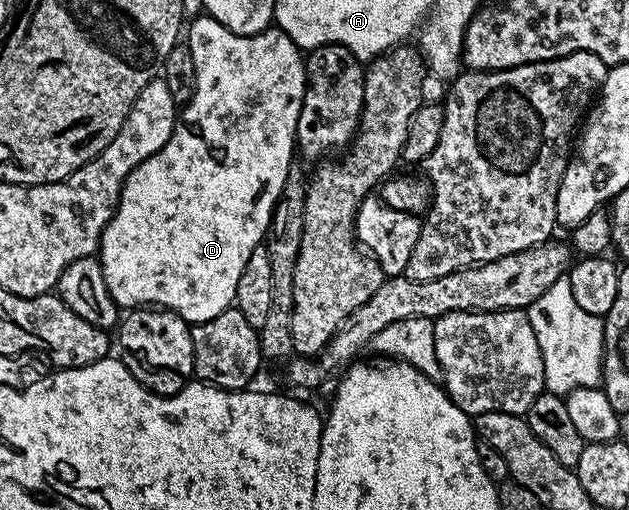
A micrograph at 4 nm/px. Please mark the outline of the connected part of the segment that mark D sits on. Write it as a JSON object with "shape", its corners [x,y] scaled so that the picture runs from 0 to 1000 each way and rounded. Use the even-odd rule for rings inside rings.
{"shape":[[[315,31],[302,37],[294,59],[294,86],[307,102],[307,127],[313,131],[310,178],[304,194],[283,218],[275,251],[275,267],[256,290],[256,298],[243,298],[237,314],[224,314],[211,337],[199,353],[192,369],[189,404],[183,422],[164,449],[157,473],[154,504],[161,518],[161,533],[167,533],[167,565],[173,565],[173,580],[191,604],[264,604],[288,620],[300,635],[339,627],[339,620],[351,620],[351,612],[369,606],[377,549],[383,549],[383,533],[390,533],[390,518],[396,502],[424,465],[428,431],[434,408],[440,400],[440,384],[447,384],[447,369],[456,351],[459,329],[466,324],[463,300],[471,300],[469,253],[479,220],[479,204],[485,188],[488,163],[488,131],[483,100],[477,98],[452,59],[426,55],[412,67],[374,67],[358,55],[342,35]]]}

